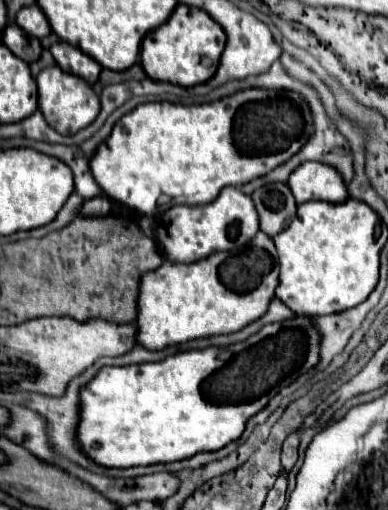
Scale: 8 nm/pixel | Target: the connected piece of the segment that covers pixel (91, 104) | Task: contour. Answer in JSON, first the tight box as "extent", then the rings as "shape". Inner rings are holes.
{"extent":[37,65,101,135],"shape":[[[59,65],[43,69],[37,75],[37,87],[39,87],[39,109],[45,115],[47,123],[61,135],[75,135],[77,131],[85,129],[87,125],[93,123],[93,119],[101,109],[99,95],[93,91],[93,87],[83,77],[65,73]]]}

